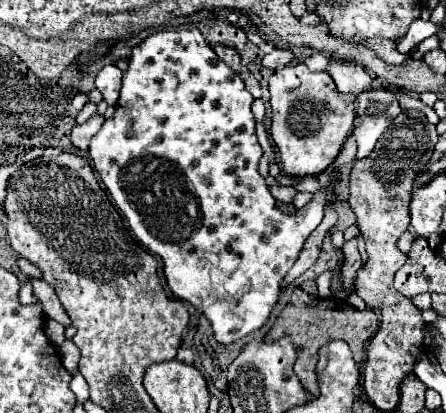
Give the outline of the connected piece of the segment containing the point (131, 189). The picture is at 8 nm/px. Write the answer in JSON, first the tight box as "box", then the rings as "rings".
{"box":[89,30,335,344],"rings":[[[161,30],[161,32],[147,36],[137,46],[133,46],[131,58],[129,58],[129,68],[123,72],[123,84],[119,90],[119,100],[115,104],[115,114],[111,120],[105,120],[103,128],[91,138],[91,146],[89,146],[89,158],[93,162],[93,168],[97,168],[97,174],[101,176],[109,194],[113,196],[117,208],[125,214],[129,228],[133,230],[137,240],[147,250],[161,256],[163,274],[165,274],[167,286],[173,292],[173,296],[177,300],[185,300],[185,302],[193,304],[195,308],[201,308],[201,312],[209,318],[209,322],[213,326],[213,334],[215,334],[217,342],[221,342],[221,344],[231,344],[239,338],[245,338],[253,330],[261,328],[267,322],[267,318],[281,294],[281,280],[285,278],[289,268],[299,258],[305,238],[323,220],[325,206],[333,202],[331,196],[335,192],[335,186],[327,184],[325,192],[315,192],[313,200],[291,216],[281,212],[275,206],[275,198],[269,194],[269,188],[257,170],[263,150],[261,150],[257,136],[255,136],[255,118],[251,112],[251,104],[253,104],[253,96],[245,90],[243,80],[213,52],[213,48],[205,42],[205,38],[201,36],[199,30]]]}

